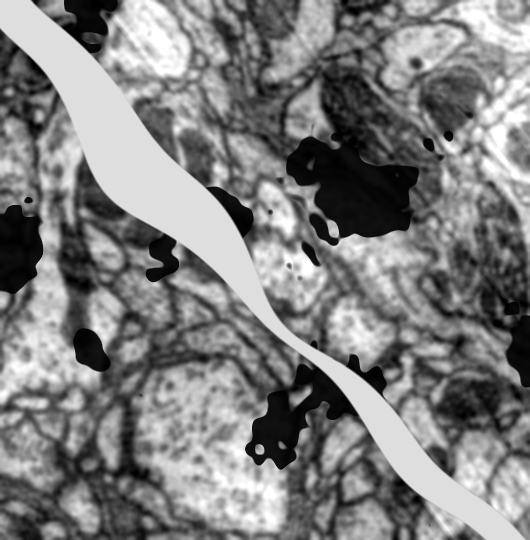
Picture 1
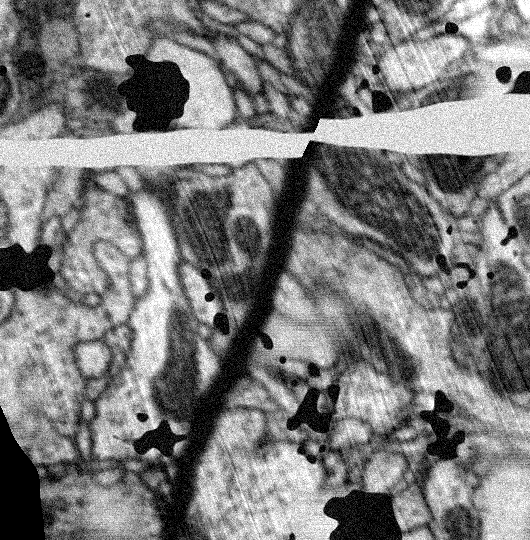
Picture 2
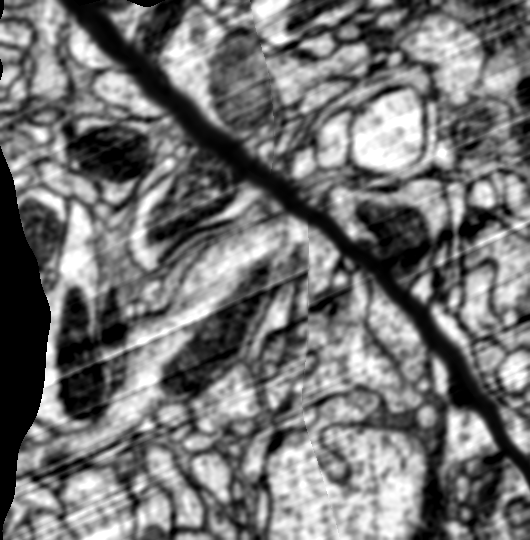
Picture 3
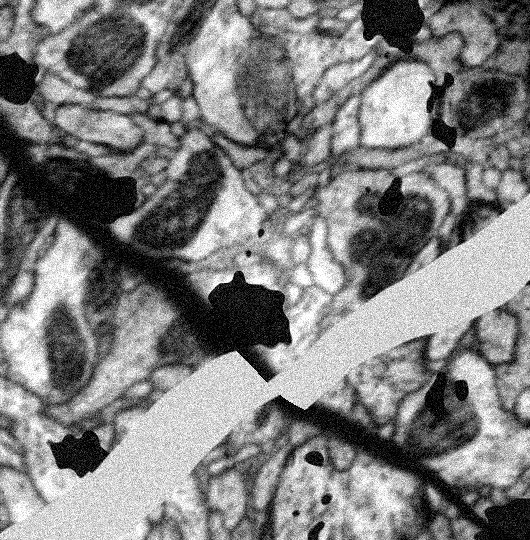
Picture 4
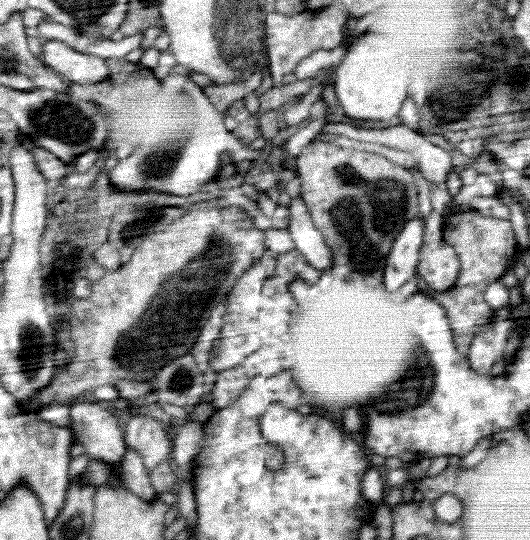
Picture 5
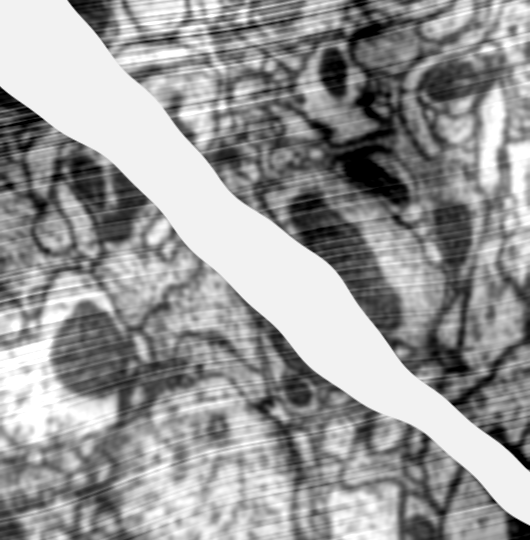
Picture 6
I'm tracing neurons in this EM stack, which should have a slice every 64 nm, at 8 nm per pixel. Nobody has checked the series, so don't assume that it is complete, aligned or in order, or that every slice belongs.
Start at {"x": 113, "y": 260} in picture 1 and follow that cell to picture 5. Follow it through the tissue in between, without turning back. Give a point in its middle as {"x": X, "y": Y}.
{"x": 401, "y": 263}

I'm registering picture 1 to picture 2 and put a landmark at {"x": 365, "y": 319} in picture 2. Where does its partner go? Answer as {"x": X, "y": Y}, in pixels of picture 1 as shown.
{"x": 349, "y": 253}

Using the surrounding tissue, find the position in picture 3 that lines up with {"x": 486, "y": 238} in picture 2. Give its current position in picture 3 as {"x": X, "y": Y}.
{"x": 89, "y": 246}

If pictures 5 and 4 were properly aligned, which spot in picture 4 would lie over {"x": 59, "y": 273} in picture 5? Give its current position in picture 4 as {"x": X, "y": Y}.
{"x": 103, "y": 275}

